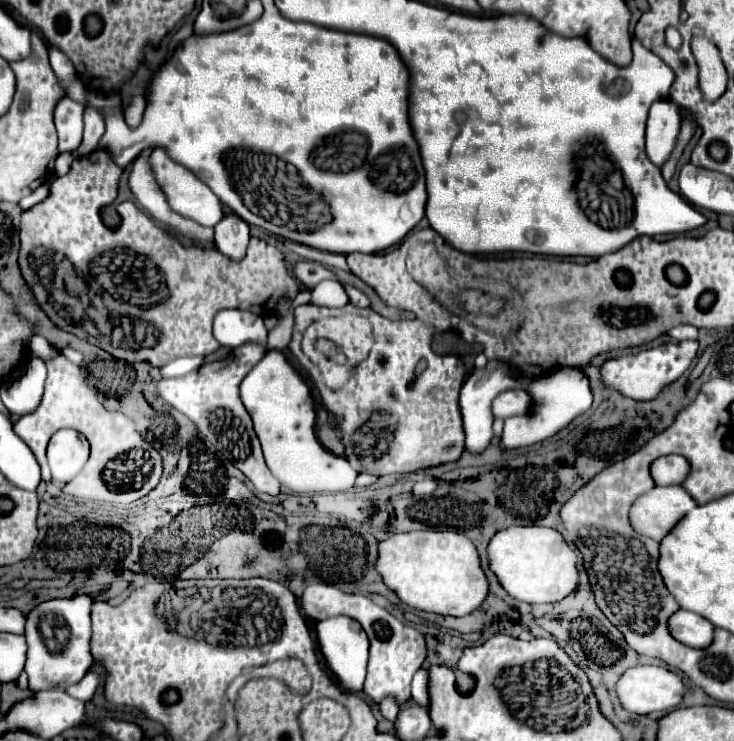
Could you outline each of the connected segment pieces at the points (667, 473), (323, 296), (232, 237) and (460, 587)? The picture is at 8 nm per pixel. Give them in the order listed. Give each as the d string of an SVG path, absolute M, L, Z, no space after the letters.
M668 455L656 459L650 471L656 485L682 485L682 481L690 473L690 463L686 463L686 457Z
M326 279L312 289L312 303L322 307L342 307L348 303L348 295L338 281Z
M230 213L224 215L218 225L214 225L214 245L230 259L242 259L246 255L246 247L250 241L248 223L242 217Z
M410 531L410 533L398 533L390 539L382 541L378 547L380 555L376 561L378 573L384 577L384 583L404 601L406 605L420 609L420 611L432 611L440 615L468 615L470 609L476 611L488 597L490 585L486 579L486 573L480 565L480 553L476 551L474 543L454 531Z

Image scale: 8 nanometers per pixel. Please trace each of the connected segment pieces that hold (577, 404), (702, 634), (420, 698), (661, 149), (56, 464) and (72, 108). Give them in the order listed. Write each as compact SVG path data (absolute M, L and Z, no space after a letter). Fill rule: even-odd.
M562 367L560 371L555 371L551 375L533 379L527 391L532 398L541 398L540 405L534 411L534 415L506 419L504 433L502 433L502 447L504 449L528 447L528 445L534 445L534 443L542 443L544 439L550 439L558 431L562 431L566 425L570 425L576 417L584 415L592 405L589 378L580 369L574 369L574 367ZM545 398L552 399L545 402Z
M676 611L670 617L670 633L688 647L706 649L714 641L714 625L698 613Z
M420 669L414 679L412 679L412 699L422 705L428 707L430 705L430 695L428 695L428 671Z
M660 99L650 107L646 127L646 151L648 159L656 167L662 167L670 159L678 143L680 123L682 111L672 99Z
M62 429L52 435L48 443L48 463L52 479L68 483L74 479L90 457L90 445L86 437L74 429Z
M62 97L54 109L54 125L58 131L58 151L76 151L82 141L82 113L84 105Z

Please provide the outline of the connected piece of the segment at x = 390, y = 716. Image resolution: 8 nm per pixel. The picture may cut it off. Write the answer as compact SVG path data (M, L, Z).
M386 699L386 701L382 701L382 703L380 703L380 709L382 709L382 715L384 715L388 721L396 721L399 712L399 706L396 705L392 699Z

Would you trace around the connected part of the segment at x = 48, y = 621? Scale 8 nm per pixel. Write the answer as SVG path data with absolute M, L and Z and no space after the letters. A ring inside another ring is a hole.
M76 595L70 599L44 601L32 609L26 619L26 673L32 691L66 689L88 673L94 663L90 653L90 605L92 599L88 595Z

